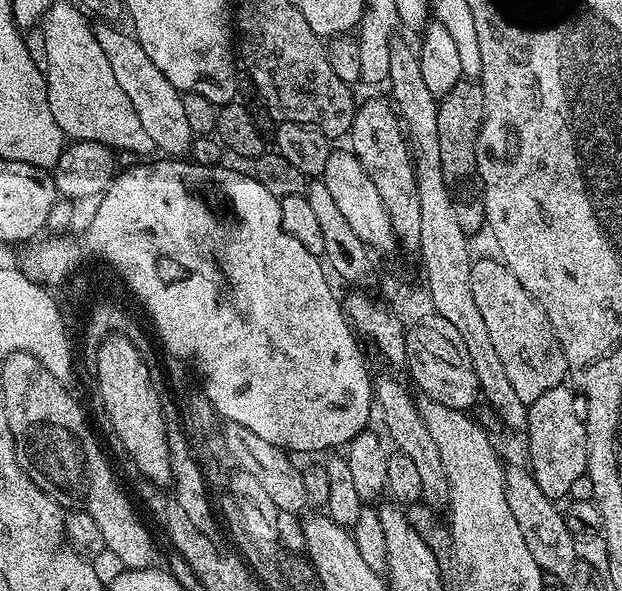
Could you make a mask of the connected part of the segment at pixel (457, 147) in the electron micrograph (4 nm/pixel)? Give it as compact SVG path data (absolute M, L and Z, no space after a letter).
M460 79L449 93L438 100L437 109L437 138L441 147L441 170L444 174L445 188L451 195L451 201L458 224L468 237L474 237L479 230L484 230L487 214L485 213L485 201L483 200L483 182L481 173L477 169L477 137L479 130L483 128L485 117L485 93L483 84L474 79Z

